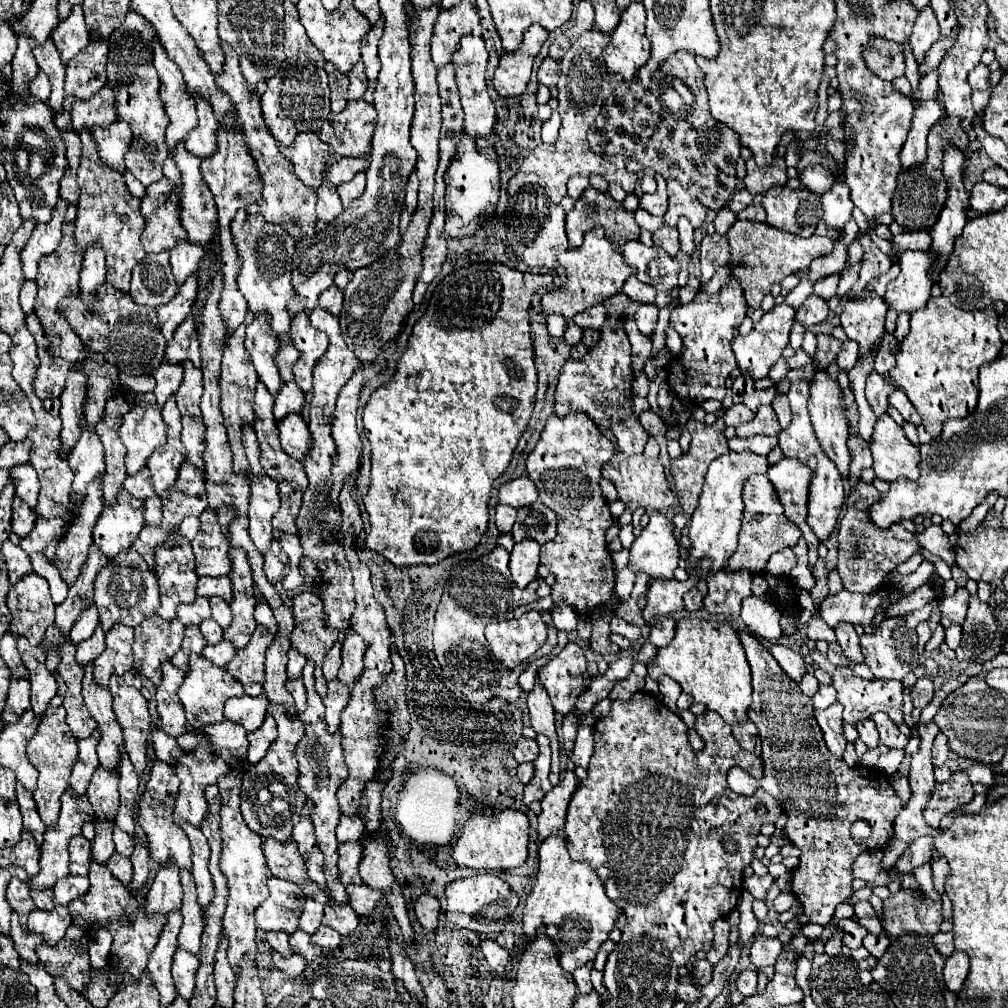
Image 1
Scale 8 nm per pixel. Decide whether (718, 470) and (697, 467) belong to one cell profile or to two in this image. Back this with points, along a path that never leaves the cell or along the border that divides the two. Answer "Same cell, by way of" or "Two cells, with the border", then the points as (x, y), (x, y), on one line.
Two cells, with the border (689, 516), (695, 512), (698, 505), (709, 465), (721, 457), (721, 455), (727, 454), (728, 450)

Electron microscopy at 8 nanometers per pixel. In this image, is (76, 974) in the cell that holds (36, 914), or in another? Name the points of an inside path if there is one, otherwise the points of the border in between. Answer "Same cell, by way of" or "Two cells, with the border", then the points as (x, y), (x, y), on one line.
Two cells, with the border (41, 940), (45, 940), (49, 945), (56, 945), (57, 941), (59, 941), (59, 939), (62, 939), (65, 936), (67, 929), (72, 924)

